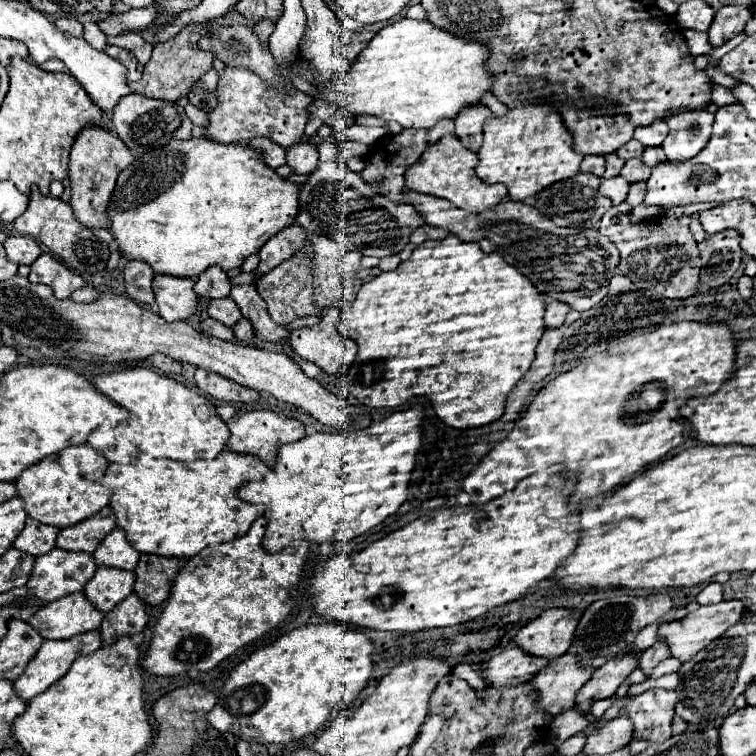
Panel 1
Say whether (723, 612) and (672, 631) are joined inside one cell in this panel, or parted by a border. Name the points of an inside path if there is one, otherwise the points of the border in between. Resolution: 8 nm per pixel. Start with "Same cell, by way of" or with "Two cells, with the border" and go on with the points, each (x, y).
Same cell, by way of (677, 630)

